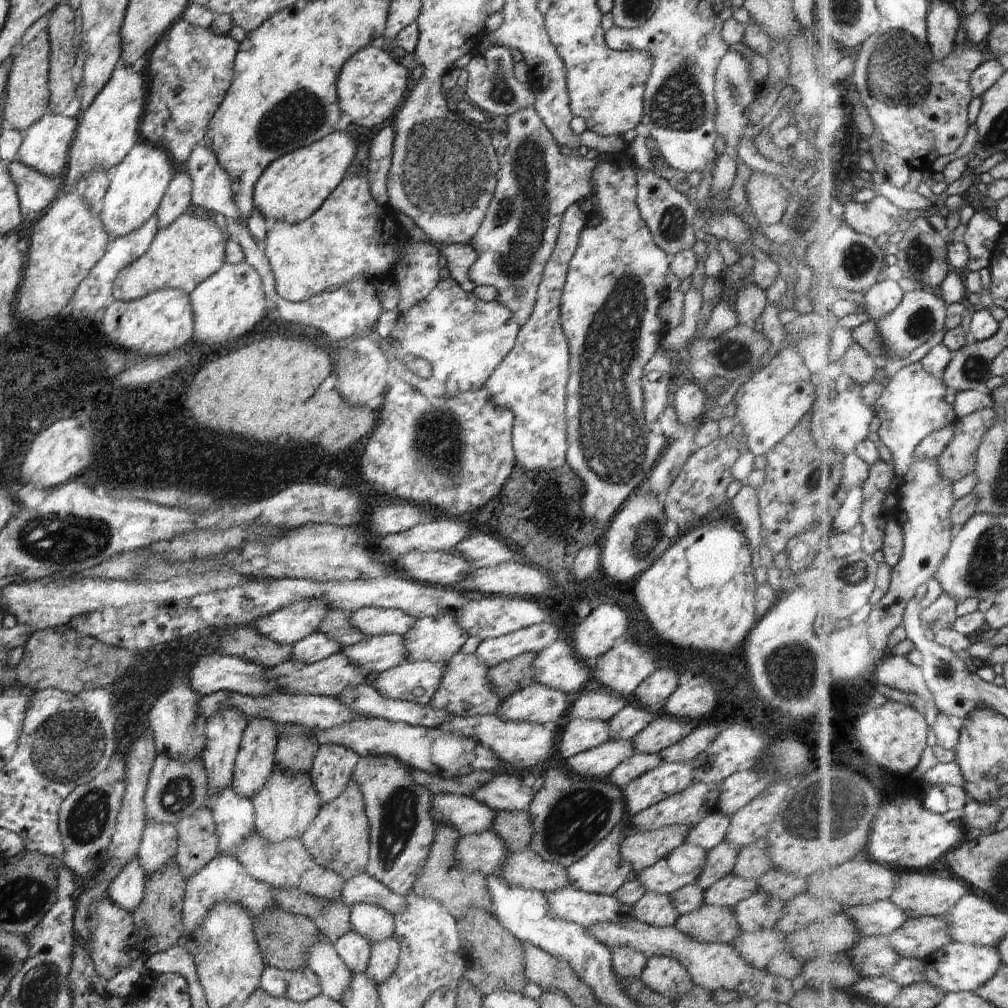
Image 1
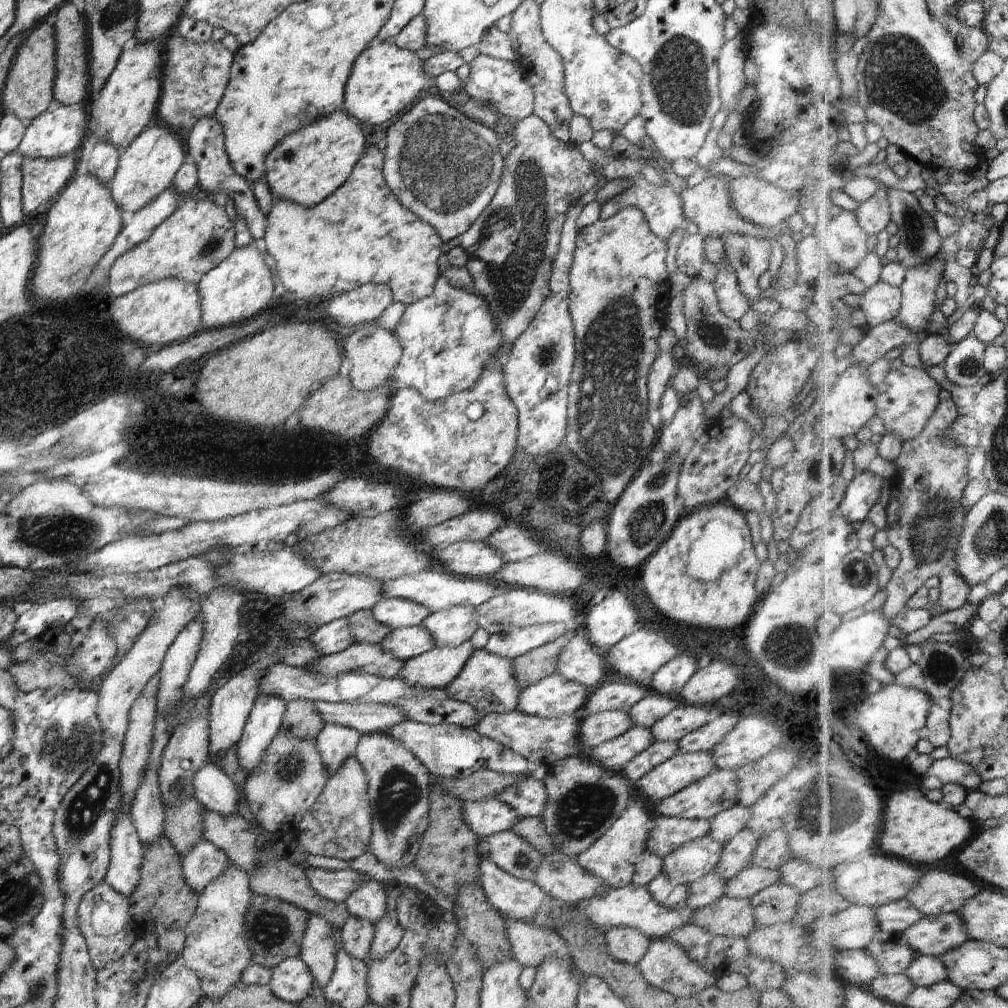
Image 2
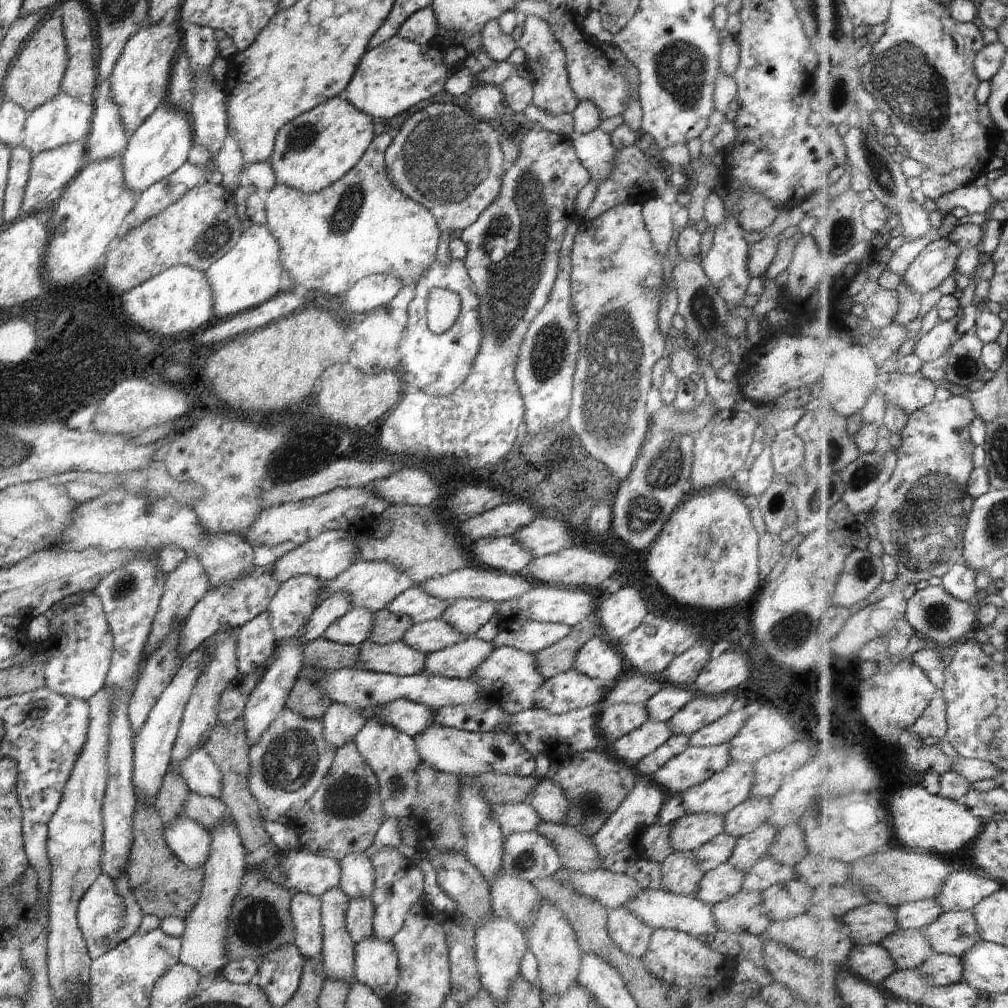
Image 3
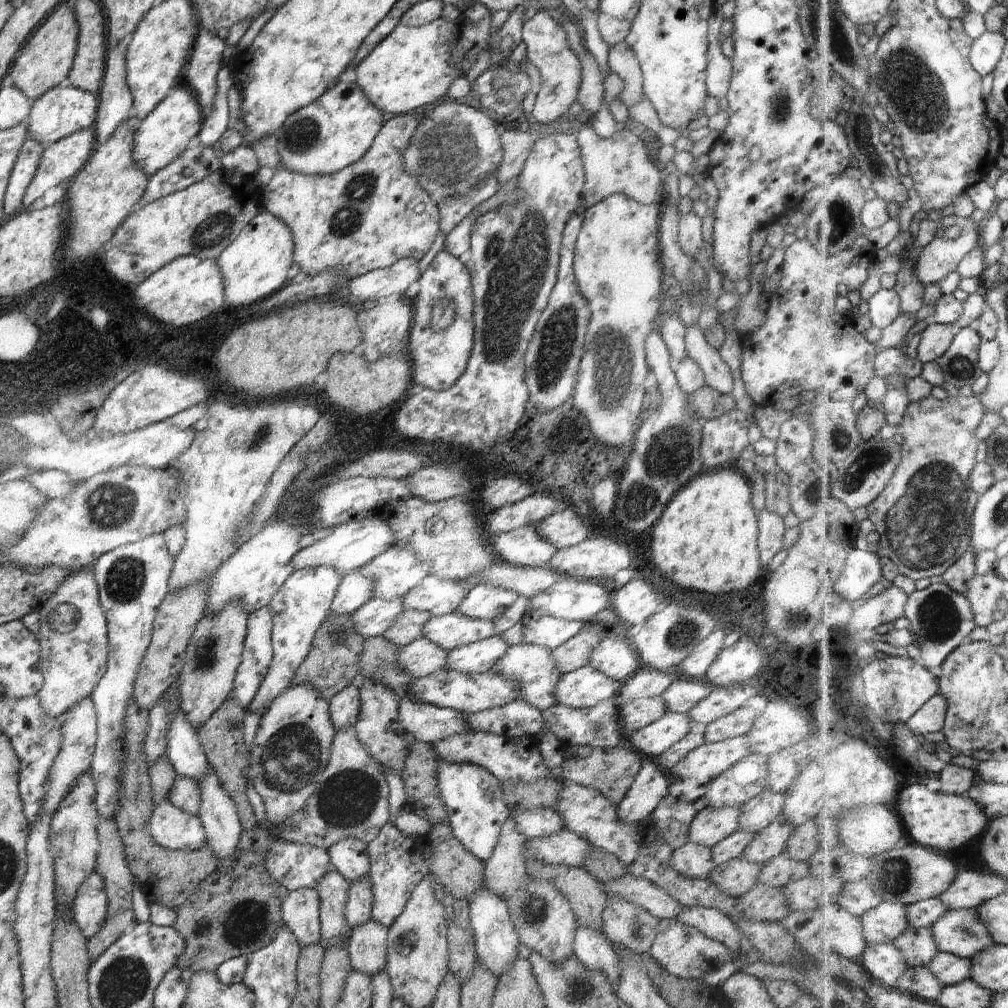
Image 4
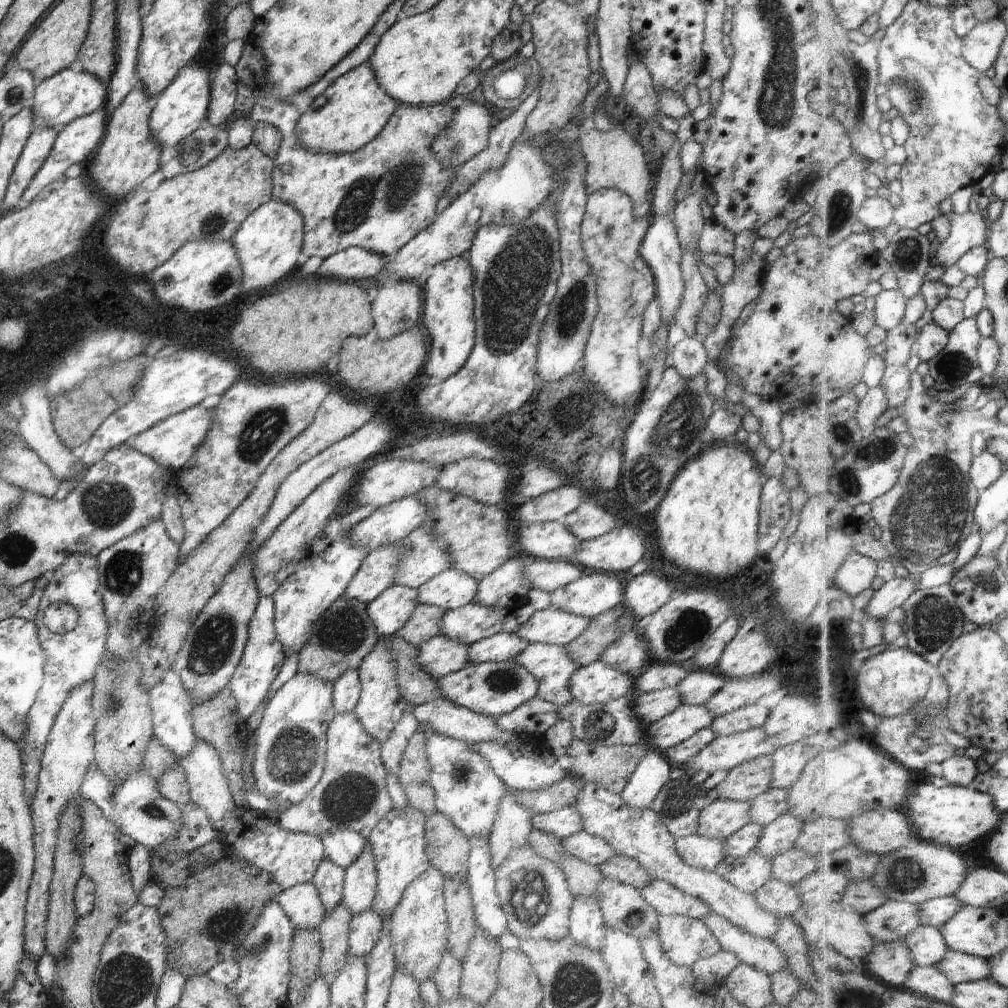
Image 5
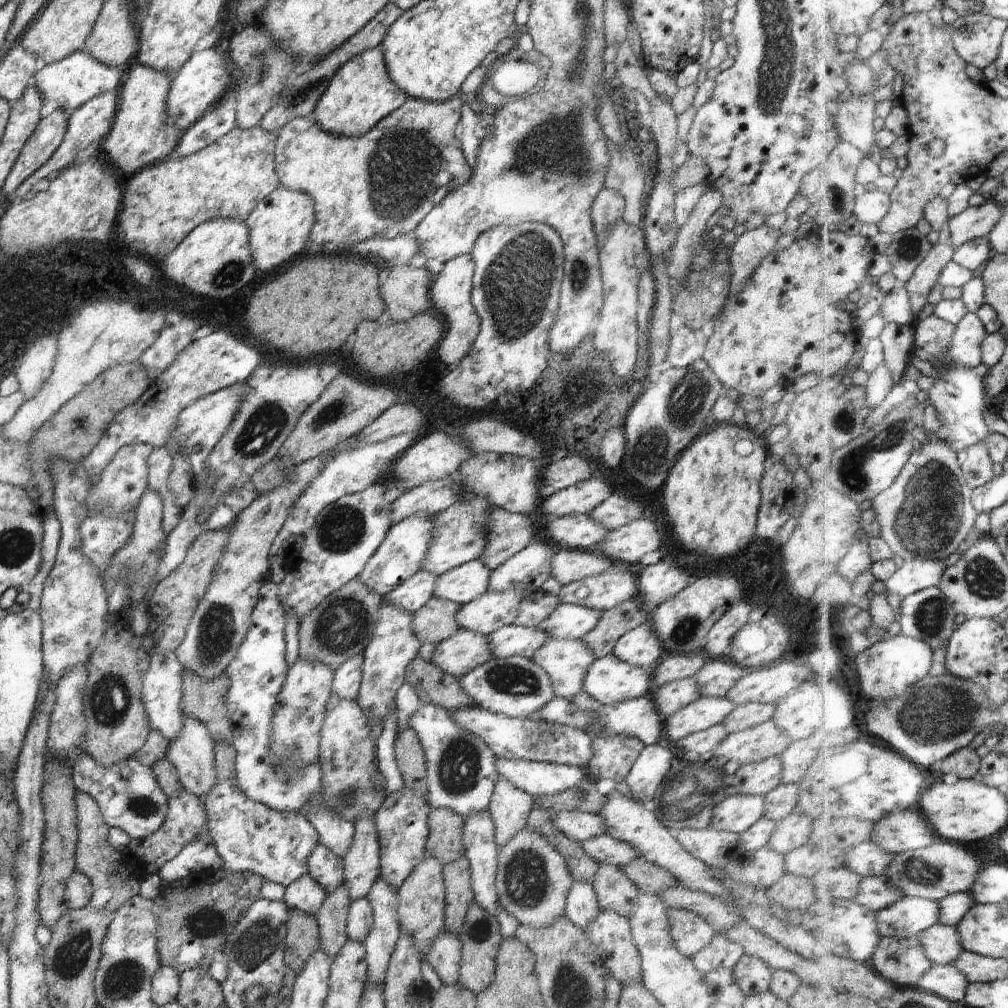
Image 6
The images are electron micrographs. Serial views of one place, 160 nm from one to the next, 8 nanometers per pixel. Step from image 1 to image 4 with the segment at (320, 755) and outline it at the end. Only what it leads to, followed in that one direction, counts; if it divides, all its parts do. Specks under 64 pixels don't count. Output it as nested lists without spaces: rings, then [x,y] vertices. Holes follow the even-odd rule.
[[[355,682],[351,683],[340,690],[329,701],[329,704],[330,719],[335,732],[342,730],[342,728],[348,728],[348,726],[355,726],[358,714],[360,714],[359,687]]]

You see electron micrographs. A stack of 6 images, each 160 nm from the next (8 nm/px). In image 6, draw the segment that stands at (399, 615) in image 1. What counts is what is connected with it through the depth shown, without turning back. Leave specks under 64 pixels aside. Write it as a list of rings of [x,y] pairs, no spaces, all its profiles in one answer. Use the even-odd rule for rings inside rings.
[[[480,559],[451,568],[436,579],[433,596],[465,605],[488,591],[491,572]]]

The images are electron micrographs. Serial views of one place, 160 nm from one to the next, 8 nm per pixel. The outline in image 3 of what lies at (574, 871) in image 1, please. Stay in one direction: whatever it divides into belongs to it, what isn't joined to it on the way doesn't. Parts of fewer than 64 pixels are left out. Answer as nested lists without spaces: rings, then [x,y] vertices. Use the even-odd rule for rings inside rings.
[[[638,776],[634,788],[622,801],[616,812],[609,816],[603,827],[591,836],[591,841],[600,855],[601,868],[613,873],[625,873],[643,856],[643,844],[640,838],[650,825],[657,822],[660,808],[667,799],[667,793],[652,777]]]

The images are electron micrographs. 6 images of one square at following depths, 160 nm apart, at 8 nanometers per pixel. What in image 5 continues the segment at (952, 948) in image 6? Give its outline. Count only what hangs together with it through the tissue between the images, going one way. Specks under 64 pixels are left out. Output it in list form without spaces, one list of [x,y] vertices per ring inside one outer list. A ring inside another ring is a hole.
[[[931,925],[916,928],[905,942],[911,947],[917,964],[922,967],[939,966],[951,950],[941,930]]]

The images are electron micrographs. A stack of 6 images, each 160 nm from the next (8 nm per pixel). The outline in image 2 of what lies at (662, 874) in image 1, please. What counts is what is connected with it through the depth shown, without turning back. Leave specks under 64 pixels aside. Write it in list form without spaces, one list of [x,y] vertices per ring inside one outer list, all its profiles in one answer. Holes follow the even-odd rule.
[[[708,835],[685,842],[662,859],[662,873],[672,884],[688,886],[713,872],[722,847]]]

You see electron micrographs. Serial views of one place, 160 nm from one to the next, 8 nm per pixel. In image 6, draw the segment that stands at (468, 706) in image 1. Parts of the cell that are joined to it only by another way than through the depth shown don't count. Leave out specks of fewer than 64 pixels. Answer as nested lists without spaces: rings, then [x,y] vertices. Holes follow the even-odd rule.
[[[556,638],[538,648],[530,660],[550,676],[555,696],[570,701],[582,691],[583,678],[595,658],[581,639]]]

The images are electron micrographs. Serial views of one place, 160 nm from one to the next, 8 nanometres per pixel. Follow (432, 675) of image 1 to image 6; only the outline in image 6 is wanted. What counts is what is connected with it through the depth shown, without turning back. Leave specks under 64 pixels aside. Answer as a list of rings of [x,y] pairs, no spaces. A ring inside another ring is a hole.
[[[508,625],[487,636],[491,655],[499,659],[509,659],[511,656],[526,657],[532,655],[542,645],[550,640],[549,636],[534,627],[518,627]]]

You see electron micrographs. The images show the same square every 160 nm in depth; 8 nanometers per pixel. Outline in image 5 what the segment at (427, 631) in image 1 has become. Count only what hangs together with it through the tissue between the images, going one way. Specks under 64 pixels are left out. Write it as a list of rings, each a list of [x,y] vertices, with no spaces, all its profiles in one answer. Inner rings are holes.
[[[520,554],[480,579],[473,603],[492,608],[511,608],[512,601],[524,598],[531,590],[529,583],[521,577],[527,560]]]

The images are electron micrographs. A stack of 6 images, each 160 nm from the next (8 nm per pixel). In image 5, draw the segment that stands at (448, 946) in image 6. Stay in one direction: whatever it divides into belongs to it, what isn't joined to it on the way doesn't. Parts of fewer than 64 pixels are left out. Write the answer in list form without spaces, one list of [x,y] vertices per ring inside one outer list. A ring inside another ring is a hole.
[[[449,949],[442,952],[442,959],[433,977],[441,1000],[456,1000],[458,998],[462,963]]]

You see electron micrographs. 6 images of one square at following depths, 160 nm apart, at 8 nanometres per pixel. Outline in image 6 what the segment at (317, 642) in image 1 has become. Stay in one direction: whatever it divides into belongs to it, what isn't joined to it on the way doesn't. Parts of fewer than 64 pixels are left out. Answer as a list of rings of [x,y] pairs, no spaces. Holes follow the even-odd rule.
[[[418,571],[394,590],[387,592],[383,600],[407,613],[415,613],[433,597],[437,578],[428,571]]]

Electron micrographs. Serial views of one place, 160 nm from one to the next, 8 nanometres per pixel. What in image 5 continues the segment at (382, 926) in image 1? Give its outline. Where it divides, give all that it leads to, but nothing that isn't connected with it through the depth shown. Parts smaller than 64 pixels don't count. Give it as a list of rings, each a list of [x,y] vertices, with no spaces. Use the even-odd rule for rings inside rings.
[[[330,830],[321,835],[324,854],[334,864],[348,868],[364,848],[364,838],[354,830]]]

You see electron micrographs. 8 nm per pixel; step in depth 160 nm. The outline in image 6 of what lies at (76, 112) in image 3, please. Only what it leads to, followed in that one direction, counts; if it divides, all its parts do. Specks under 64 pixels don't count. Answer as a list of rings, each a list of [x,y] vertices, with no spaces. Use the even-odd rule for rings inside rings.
[[[82,50],[72,53],[61,61],[45,64],[33,75],[35,87],[39,90],[44,102],[56,100],[60,109],[71,112],[99,94],[114,89],[120,90],[120,84],[125,78],[125,71],[102,64]]]

